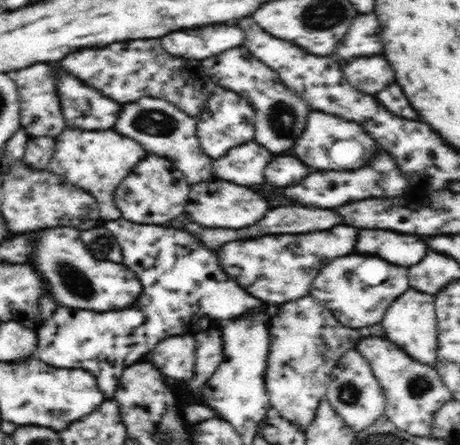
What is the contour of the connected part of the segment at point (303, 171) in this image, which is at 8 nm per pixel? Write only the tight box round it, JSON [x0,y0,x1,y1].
[265,157,309,187]

